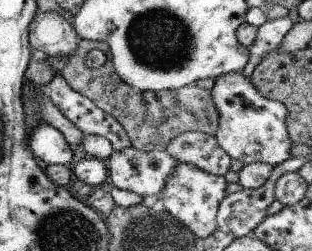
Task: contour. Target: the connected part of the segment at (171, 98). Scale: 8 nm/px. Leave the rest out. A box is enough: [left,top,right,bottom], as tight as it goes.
[56,41,217,151]

